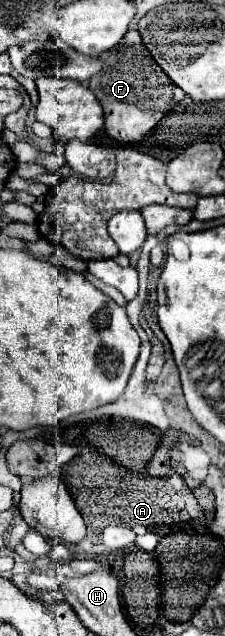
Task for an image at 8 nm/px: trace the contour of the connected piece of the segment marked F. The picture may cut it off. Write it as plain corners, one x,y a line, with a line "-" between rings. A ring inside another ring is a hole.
130,29
116,47
108,49
98,59
102,61
102,71
88,81
88,87
104,109
106,133
120,143
138,141
184,99
182,89
178,89
150,57
136,29

